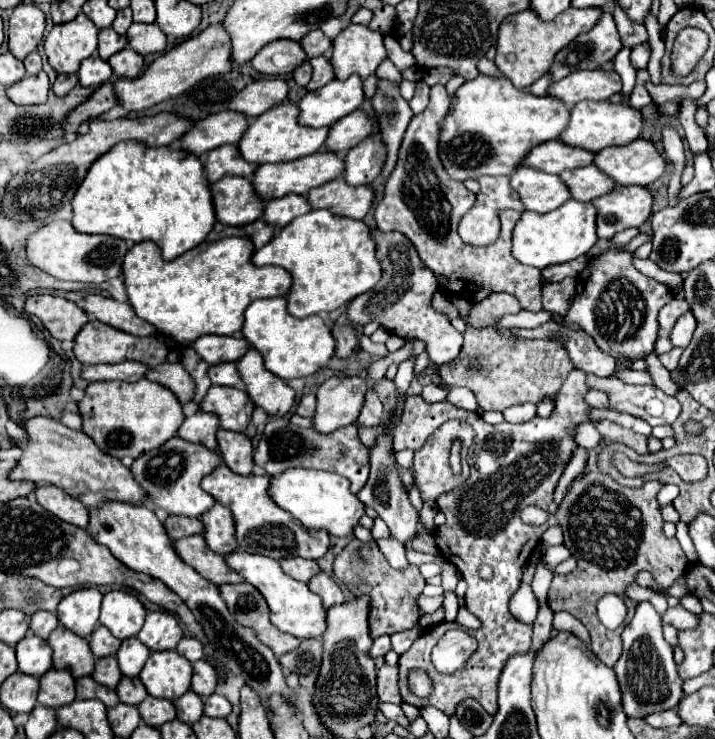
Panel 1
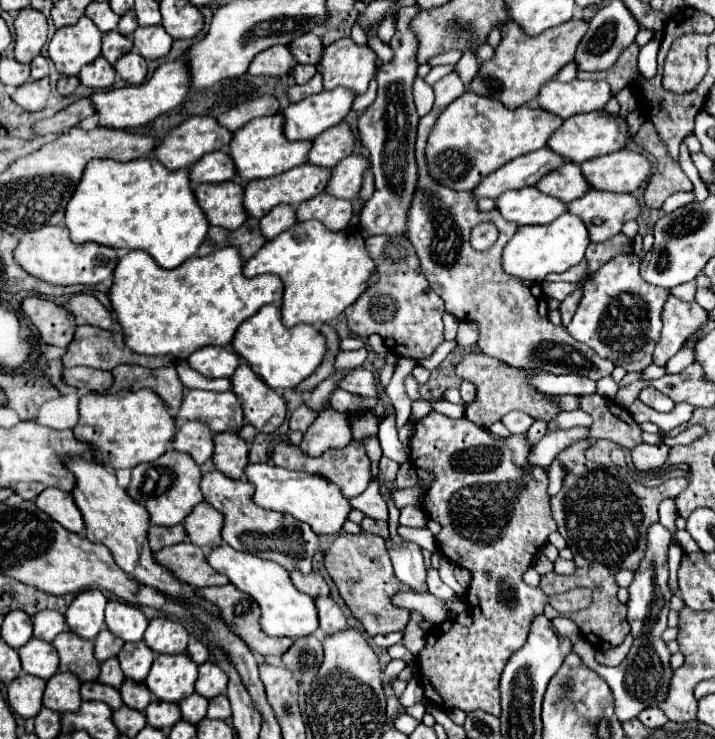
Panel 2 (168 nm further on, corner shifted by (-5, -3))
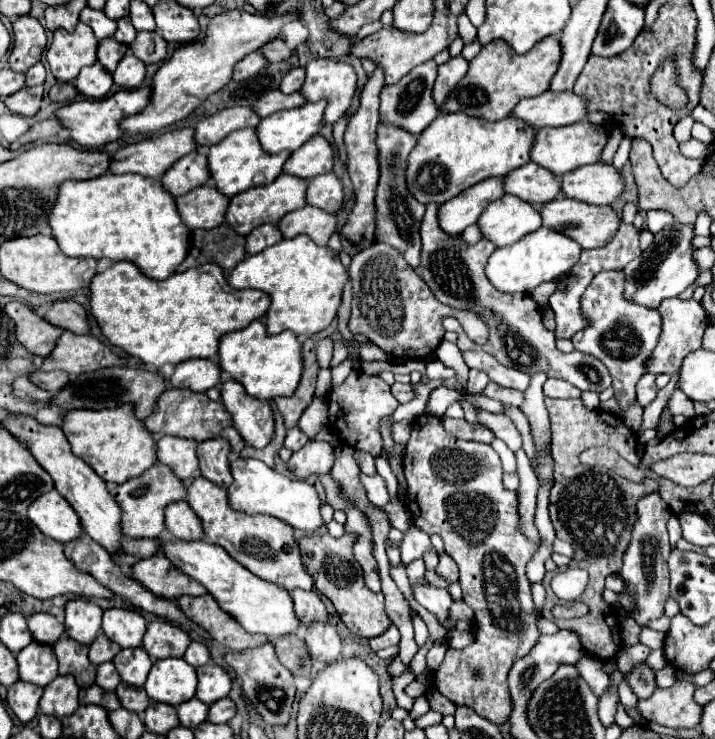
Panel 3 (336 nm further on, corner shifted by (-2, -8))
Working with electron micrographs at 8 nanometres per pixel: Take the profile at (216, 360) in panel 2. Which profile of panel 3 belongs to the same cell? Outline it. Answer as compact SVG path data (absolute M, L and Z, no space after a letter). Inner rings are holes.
M190 358L176 366L172 374L172 386L174 388L186 388L194 392L206 392L214 388L220 380L218 364L206 358Z

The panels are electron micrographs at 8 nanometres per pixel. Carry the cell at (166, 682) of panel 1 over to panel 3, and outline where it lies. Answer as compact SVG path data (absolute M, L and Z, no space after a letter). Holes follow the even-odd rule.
M184 658L156 660L144 690L153 701L178 706L196 694L196 670Z

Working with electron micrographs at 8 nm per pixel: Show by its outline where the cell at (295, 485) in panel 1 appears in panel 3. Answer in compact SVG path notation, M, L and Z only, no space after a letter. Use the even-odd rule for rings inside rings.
M238 458L230 462L232 470L232 484L228 486L228 502L232 510L244 512L244 514L268 514L274 516L292 528L314 532L322 526L320 516L320 498L308 482L286 478L272 468L268 468L264 462L254 458Z

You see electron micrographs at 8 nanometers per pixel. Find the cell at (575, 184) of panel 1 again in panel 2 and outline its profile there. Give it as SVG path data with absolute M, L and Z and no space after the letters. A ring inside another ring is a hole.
M575 163L563 165L561 169L545 175L539 183L535 183L535 187L565 203L571 203L573 199L581 199L581 195L593 191L593 187L585 183L585 175L581 175L581 167Z

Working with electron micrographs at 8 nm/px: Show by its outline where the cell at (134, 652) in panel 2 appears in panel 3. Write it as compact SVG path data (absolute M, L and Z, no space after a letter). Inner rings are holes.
M142 646L138 648L130 648L130 650L120 650L114 660L116 670L122 678L122 682L130 684L130 686L144 686L146 676L152 668L152 660L148 656L148 652L144 652Z

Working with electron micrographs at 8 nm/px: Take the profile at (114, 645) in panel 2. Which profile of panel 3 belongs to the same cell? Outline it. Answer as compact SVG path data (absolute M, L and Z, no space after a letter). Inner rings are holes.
M102 632L96 636L96 640L90 644L90 654L88 654L88 658L90 658L90 662L94 664L94 666L100 666L100 664L104 664L104 662L110 662L116 654L118 654L118 650L122 650L118 644L114 644L112 640L108 640Z

